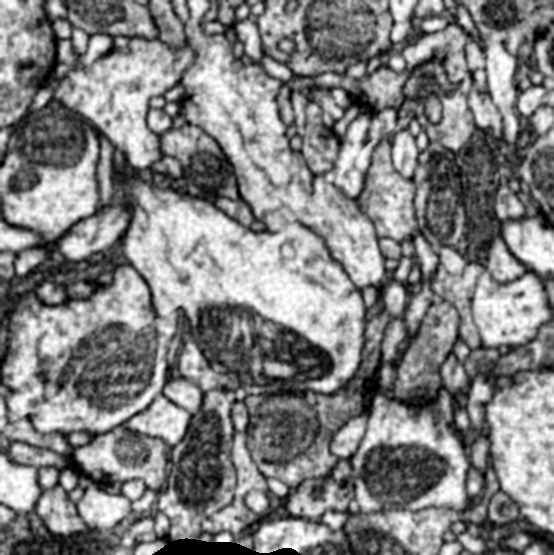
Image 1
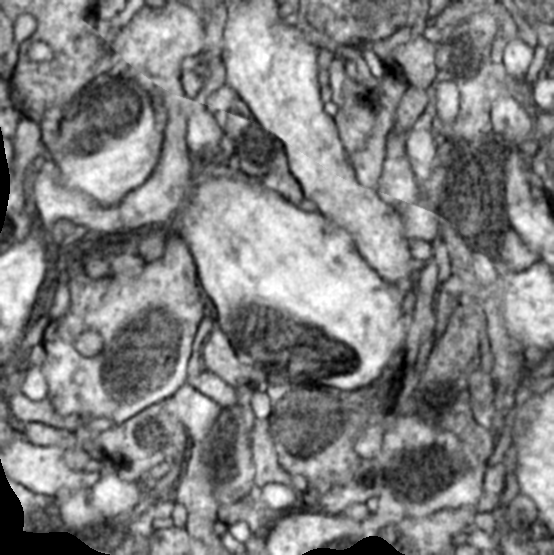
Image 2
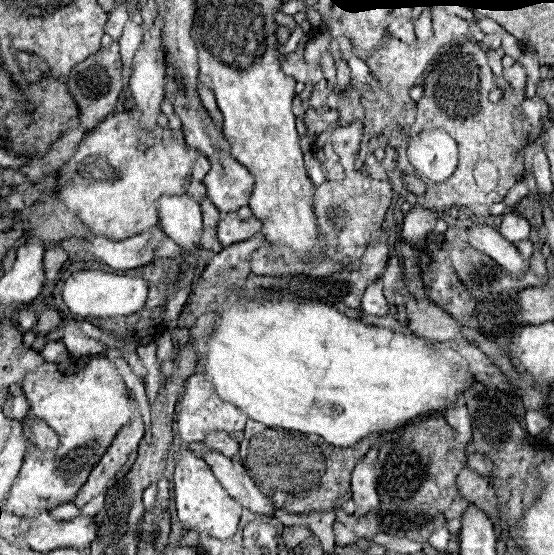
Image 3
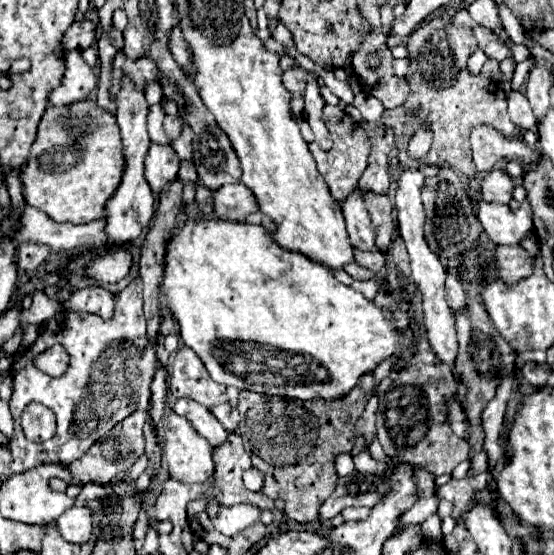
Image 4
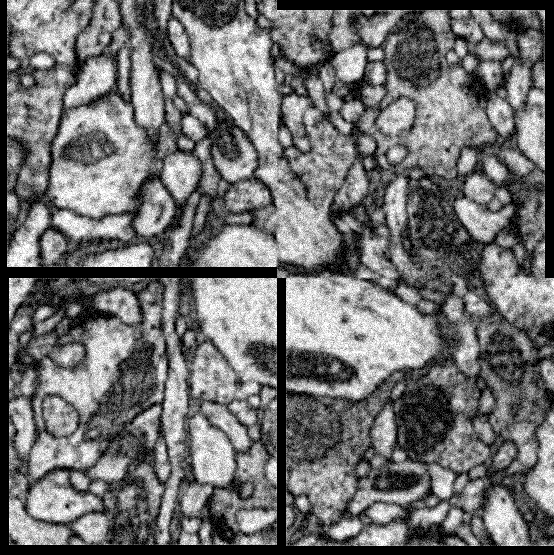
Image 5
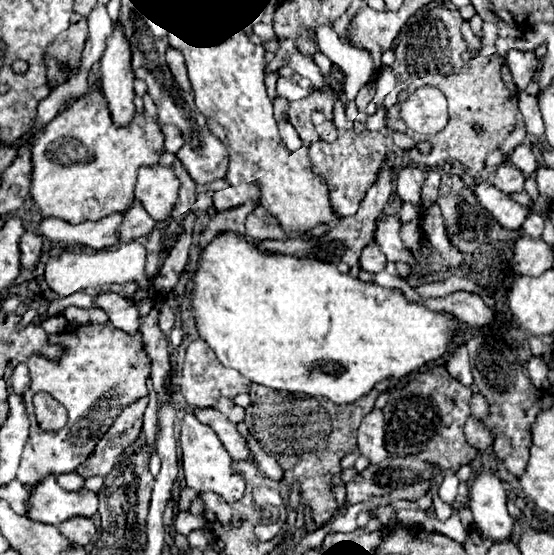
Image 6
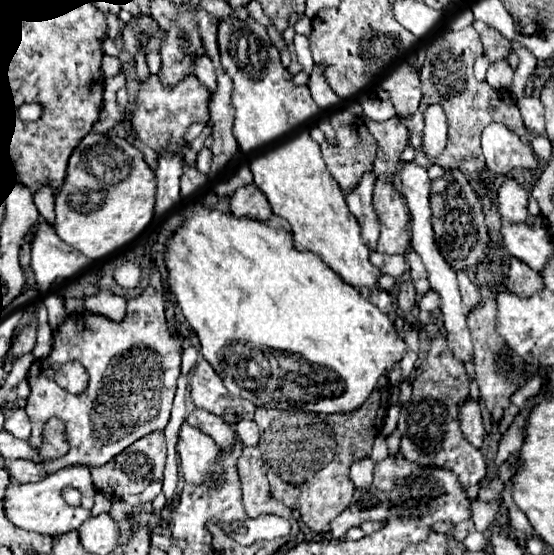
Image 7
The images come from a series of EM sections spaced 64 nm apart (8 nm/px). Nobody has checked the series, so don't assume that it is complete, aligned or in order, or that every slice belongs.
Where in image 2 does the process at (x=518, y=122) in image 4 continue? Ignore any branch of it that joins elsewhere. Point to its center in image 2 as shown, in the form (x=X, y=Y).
(x=545, y=89)

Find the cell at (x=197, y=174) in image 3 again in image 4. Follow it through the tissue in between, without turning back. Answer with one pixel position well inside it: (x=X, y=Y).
(x=172, y=126)

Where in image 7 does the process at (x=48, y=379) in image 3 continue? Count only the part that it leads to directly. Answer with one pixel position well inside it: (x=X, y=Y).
(x=134, y=369)

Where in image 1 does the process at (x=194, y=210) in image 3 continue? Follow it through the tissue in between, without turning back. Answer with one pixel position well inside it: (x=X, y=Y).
(x=114, y=95)

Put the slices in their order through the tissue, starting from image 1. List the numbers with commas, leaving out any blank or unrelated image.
1, 2, 7, 4, 5, 6, 3

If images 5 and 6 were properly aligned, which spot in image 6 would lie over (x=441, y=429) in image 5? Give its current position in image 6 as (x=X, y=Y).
(x=430, y=428)

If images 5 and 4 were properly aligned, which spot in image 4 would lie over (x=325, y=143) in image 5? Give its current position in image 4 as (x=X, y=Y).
(x=345, y=141)

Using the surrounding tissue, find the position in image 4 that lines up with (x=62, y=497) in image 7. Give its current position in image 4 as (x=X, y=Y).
(x=44, y=485)

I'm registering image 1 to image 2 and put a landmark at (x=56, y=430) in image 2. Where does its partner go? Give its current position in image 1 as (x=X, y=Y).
(x=35, y=448)

